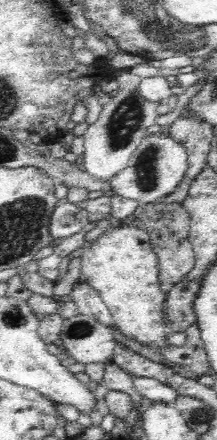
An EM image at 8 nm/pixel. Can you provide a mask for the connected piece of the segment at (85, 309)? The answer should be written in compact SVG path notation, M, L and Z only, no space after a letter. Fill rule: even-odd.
M78 279L73 285L70 297L77 305L81 315L93 316L103 324L111 327L113 317L101 298L100 292L89 282Z

